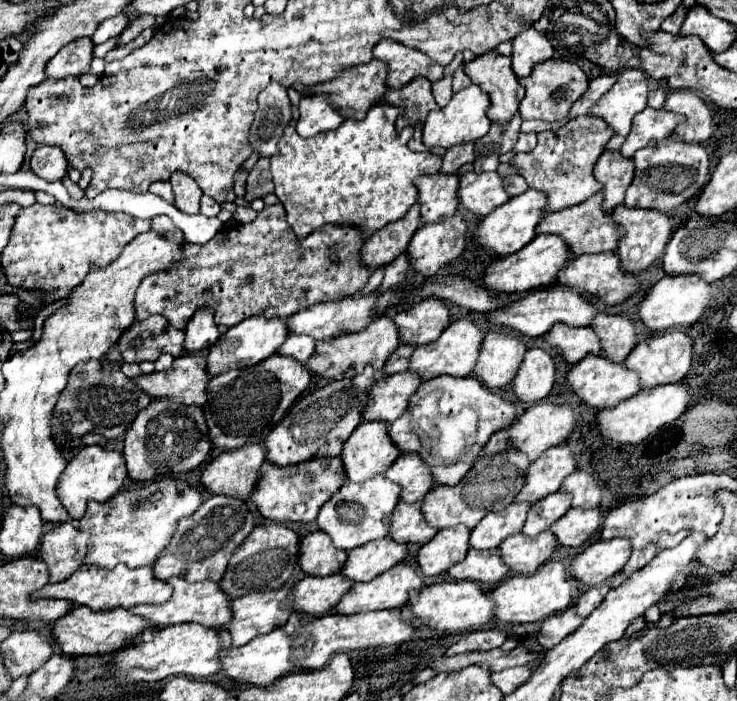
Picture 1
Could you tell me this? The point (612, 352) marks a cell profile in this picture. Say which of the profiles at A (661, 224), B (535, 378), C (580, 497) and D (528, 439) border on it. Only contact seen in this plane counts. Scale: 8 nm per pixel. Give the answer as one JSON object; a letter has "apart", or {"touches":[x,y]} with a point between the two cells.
{"A":"apart","B":"apart","C":"apart","D":"apart"}

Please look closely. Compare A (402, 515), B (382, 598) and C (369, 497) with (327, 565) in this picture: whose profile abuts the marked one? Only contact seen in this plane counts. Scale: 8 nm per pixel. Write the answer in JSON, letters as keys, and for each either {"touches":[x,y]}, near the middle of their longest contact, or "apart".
{"A":"apart","B":"apart","C":{"touches":[332,541]}}

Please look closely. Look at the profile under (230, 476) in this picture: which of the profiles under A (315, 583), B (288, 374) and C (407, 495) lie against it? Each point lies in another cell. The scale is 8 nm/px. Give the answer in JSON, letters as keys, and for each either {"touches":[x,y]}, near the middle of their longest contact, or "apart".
{"A":"apart","B":{"touches":[245,444]},"C":"apart"}

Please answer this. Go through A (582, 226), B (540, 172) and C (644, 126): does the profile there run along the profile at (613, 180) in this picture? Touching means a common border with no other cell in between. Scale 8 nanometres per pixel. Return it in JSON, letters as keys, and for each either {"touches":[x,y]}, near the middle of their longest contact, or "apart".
{"A":{"touches":[601,204]},"B":{"touches":[594,174]},"C":{"touches":[623,156]}}

